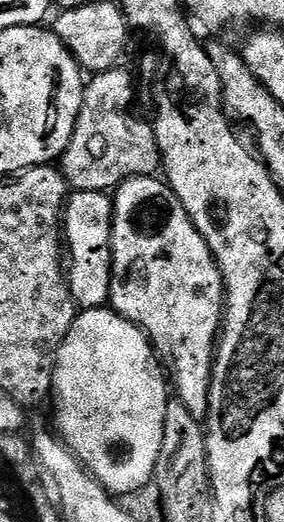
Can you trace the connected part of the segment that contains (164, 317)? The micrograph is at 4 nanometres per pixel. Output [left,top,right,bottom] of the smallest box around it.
[108,175,224,420]

